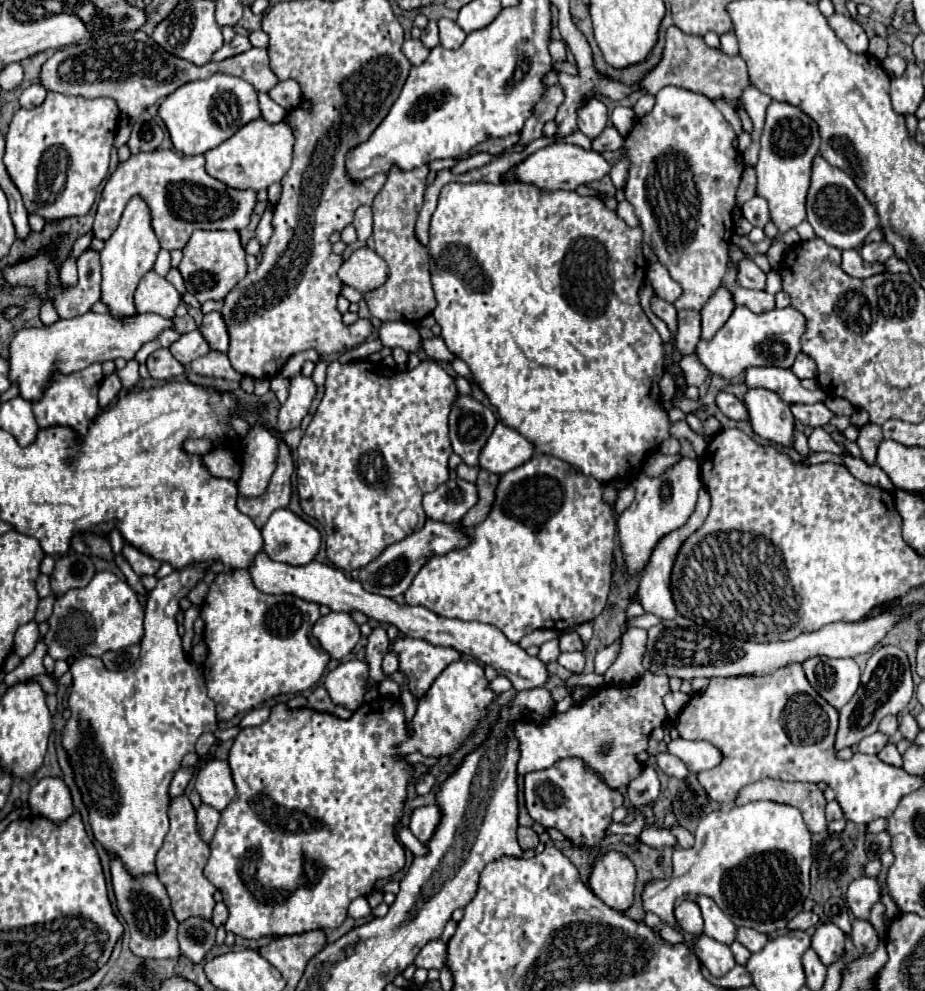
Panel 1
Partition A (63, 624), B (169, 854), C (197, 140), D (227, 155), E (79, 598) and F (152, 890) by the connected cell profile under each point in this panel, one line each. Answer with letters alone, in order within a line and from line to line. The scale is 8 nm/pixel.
A E
B
C
D
F

